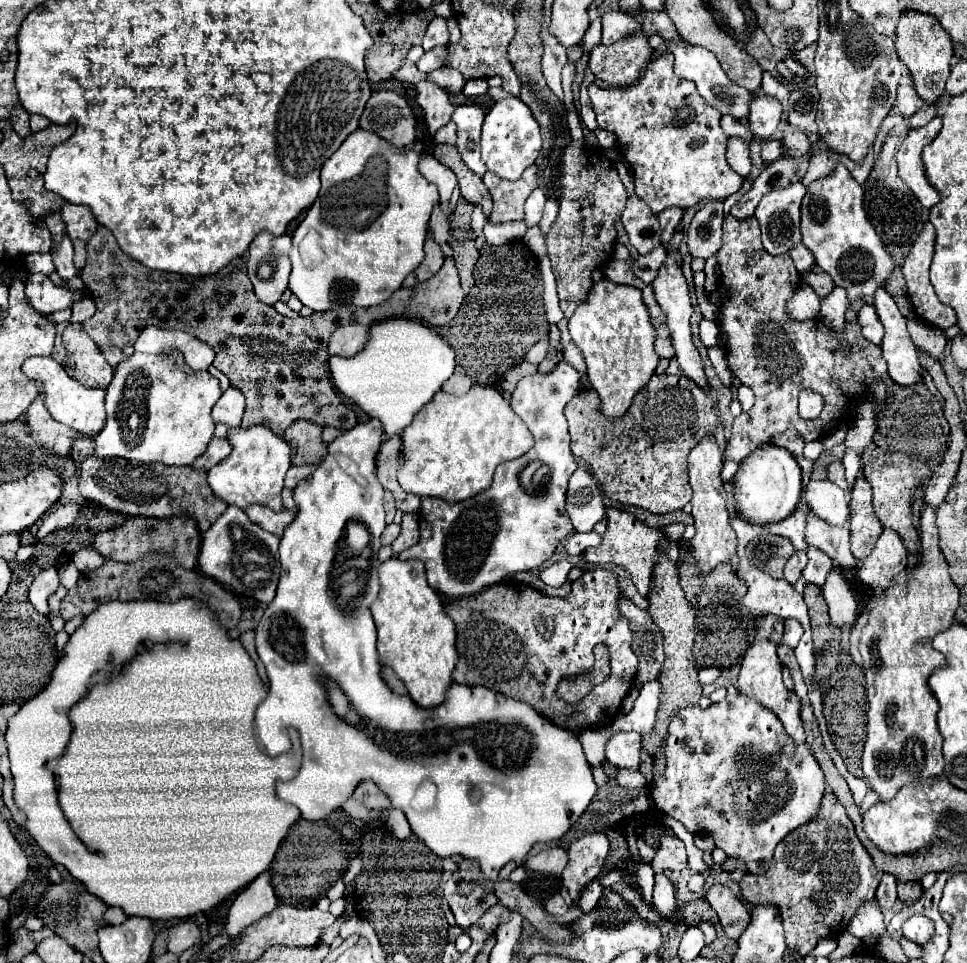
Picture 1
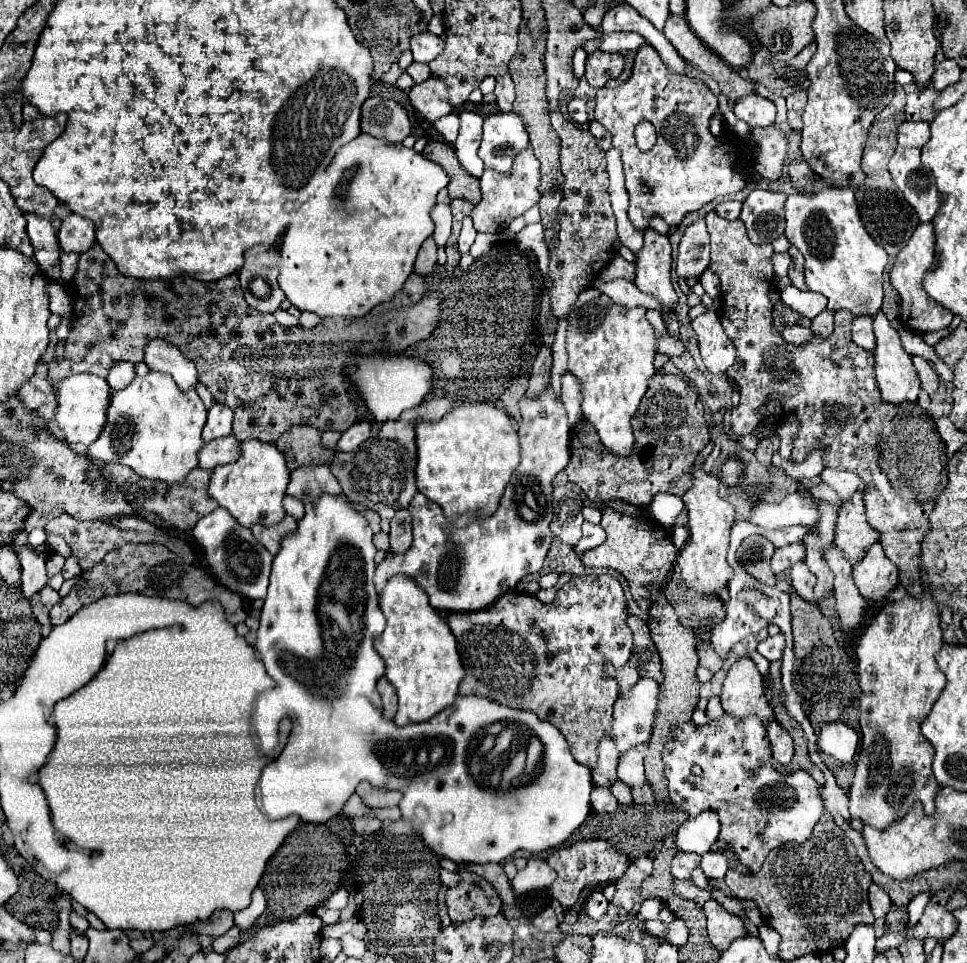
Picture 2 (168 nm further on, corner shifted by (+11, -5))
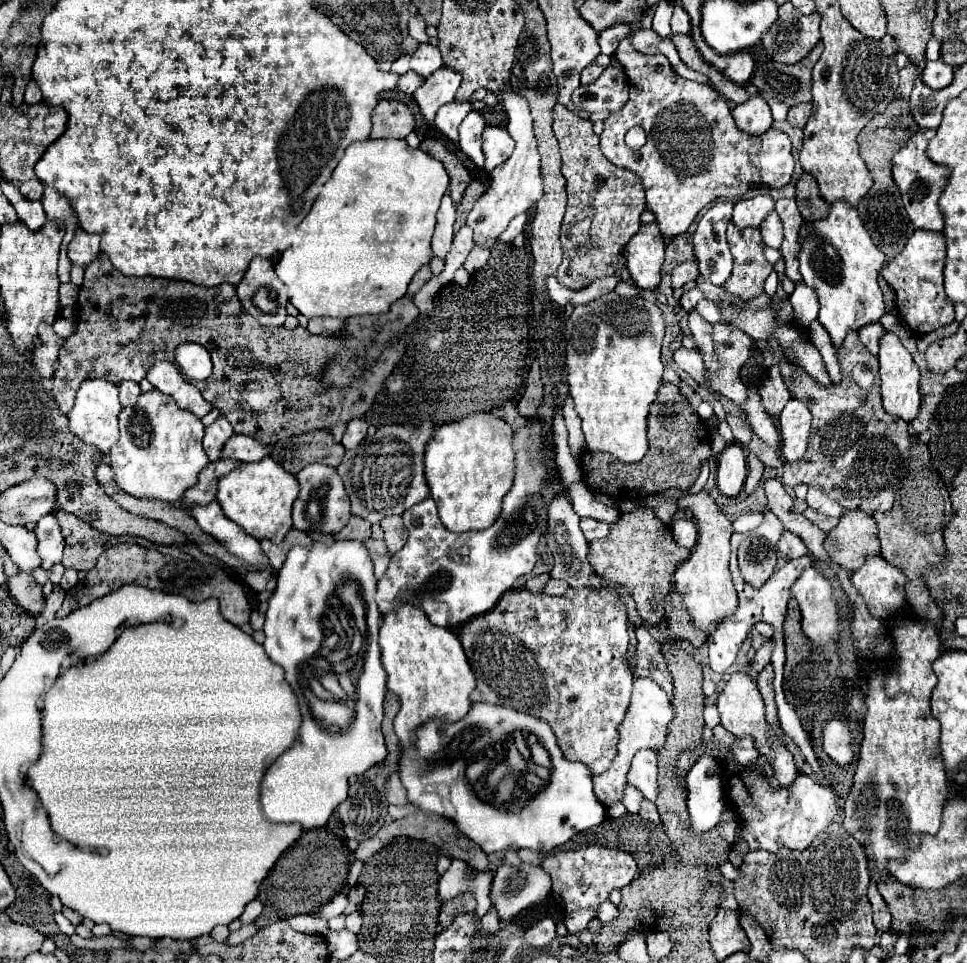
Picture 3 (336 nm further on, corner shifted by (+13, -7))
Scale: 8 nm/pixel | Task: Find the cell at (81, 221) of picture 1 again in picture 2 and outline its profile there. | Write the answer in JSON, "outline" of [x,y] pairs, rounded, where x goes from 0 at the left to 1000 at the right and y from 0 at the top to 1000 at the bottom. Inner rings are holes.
{"outline":[[[79,221],[64,227],[60,250],[66,263],[87,263],[97,254],[97,232]]]}

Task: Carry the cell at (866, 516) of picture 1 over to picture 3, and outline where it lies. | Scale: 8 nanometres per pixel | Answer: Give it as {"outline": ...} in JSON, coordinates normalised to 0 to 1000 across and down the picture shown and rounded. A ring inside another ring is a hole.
{"outline":[[[875,531],[869,543],[856,553],[852,568],[862,585],[877,593],[891,589],[898,576],[910,574],[910,562],[906,556],[906,543],[902,535],[893,531]]]}

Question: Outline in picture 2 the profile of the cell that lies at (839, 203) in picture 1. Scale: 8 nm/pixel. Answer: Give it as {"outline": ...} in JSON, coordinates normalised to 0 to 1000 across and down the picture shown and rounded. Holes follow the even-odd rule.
{"outline":[[[852,194],[842,202],[815,202],[813,246],[827,259],[834,269],[834,296],[856,310],[856,323],[875,321],[881,327],[904,329],[914,310],[912,283],[918,273],[918,263],[902,250],[887,223],[887,213],[881,196]]]}

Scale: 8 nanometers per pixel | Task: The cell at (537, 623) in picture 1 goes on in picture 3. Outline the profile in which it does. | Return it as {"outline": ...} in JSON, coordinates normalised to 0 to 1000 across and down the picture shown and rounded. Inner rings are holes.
{"outline":[[[629,607],[629,610],[623,610],[618,614],[589,610],[581,620],[569,620],[565,616],[548,616],[544,612],[525,614],[509,634],[505,634],[503,639],[490,641],[484,647],[480,647],[478,653],[474,655],[474,664],[476,664],[476,668],[480,672],[480,678],[484,682],[484,688],[488,693],[490,701],[492,701],[492,715],[486,720],[486,728],[488,730],[490,728],[501,728],[501,730],[511,730],[511,732],[521,732],[521,734],[527,734],[527,736],[542,738],[546,742],[558,745],[571,755],[571,759],[573,759],[573,763],[577,767],[577,774],[579,774],[579,778],[581,778],[585,788],[604,792],[606,796],[610,796],[610,801],[614,805],[620,805],[620,803],[625,803],[629,799],[629,794],[633,792],[633,788],[637,784],[639,753],[645,747],[645,740],[647,740],[647,734],[649,734],[649,728],[651,728],[654,707],[656,707],[656,701],[649,695],[649,684],[647,684],[647,678],[649,678],[649,639],[647,639],[647,628],[645,628],[645,624],[641,622],[641,618],[637,616],[635,610]]]}

